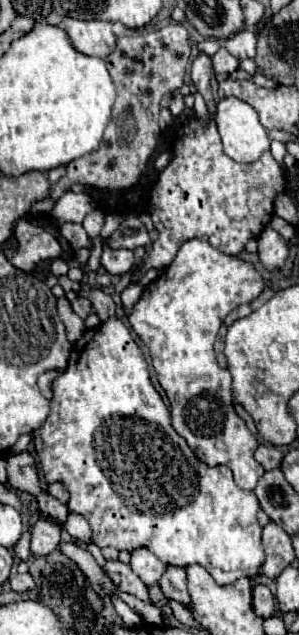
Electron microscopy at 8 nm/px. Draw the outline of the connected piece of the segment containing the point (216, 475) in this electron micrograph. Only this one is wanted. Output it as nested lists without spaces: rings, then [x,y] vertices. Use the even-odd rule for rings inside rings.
[[[109,317],[105,323],[101,323],[101,325],[93,327],[93,329],[87,329],[83,333],[83,337],[77,343],[73,343],[69,365],[53,381],[51,389],[53,389],[51,413],[45,419],[43,427],[39,427],[39,431],[33,433],[35,451],[37,451],[37,457],[39,457],[39,463],[41,463],[41,473],[43,473],[47,483],[61,481],[69,489],[71,497],[67,501],[67,507],[69,507],[71,513],[83,515],[89,521],[89,525],[93,529],[93,543],[95,545],[99,545],[99,547],[115,547],[119,551],[129,551],[129,553],[135,551],[135,547],[147,547],[165,565],[171,563],[173,567],[189,567],[191,563],[197,563],[197,565],[205,567],[211,573],[211,577],[215,579],[215,583],[219,583],[219,585],[231,585],[231,583],[235,583],[235,579],[255,577],[261,571],[263,559],[265,559],[265,551],[261,547],[261,525],[257,521],[257,511],[261,507],[259,507],[259,499],[257,499],[255,491],[243,491],[233,481],[233,473],[231,473],[229,467],[225,467],[225,465],[209,467],[203,461],[199,461],[197,455],[185,443],[185,439],[177,435],[177,431],[171,427],[171,415],[169,415],[161,395],[151,385],[149,369],[147,369],[147,361],[143,357],[143,351],[139,349],[139,345],[131,337],[130,329],[123,325],[121,319]]]

